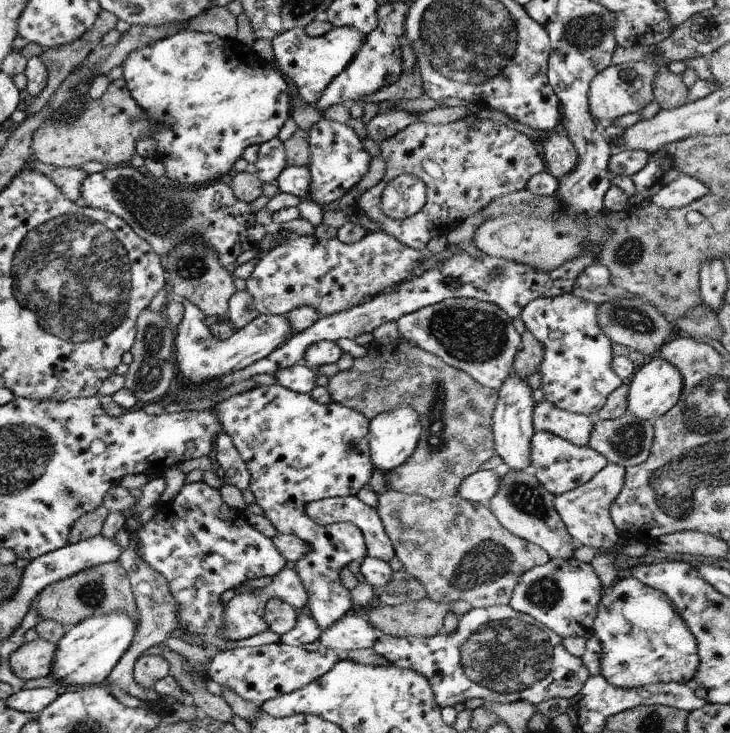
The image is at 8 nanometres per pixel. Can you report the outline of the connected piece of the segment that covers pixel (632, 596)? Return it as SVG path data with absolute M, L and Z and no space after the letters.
M631 577L617 580L600 596L591 634L601 644L599 672L611 686L637 688L655 682L691 685L698 664L696 642L662 592Z

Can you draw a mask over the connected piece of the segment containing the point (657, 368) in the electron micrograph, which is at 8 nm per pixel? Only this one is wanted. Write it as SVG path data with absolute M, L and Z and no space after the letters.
M657 355L650 357L646 364L638 367L632 374L632 377L626 382L626 411L639 418L652 423L659 416L663 416L667 410L675 406L679 400L679 393L682 389L681 375L677 372L675 366L665 362Z

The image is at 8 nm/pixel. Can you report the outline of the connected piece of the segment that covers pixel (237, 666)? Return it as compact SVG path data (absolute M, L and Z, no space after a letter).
M278 641L257 647L240 647L213 653L205 668L207 679L229 688L243 700L250 700L259 706L267 699L286 695L307 686L325 672L329 672L337 661L337 656L331 649L307 651L299 646Z

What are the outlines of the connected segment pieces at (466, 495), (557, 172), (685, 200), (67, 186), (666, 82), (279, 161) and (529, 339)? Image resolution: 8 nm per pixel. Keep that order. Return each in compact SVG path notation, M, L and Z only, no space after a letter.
M502 468L496 470L479 470L469 474L457 486L457 496L460 499L482 504L489 504L489 498L499 490Z
M560 130L538 141L537 145L542 156L543 169L553 178L561 178L575 168L577 153L570 140Z
M680 174L651 196L649 202L665 210L683 208L707 193L707 188L699 180L695 180L695 177Z
M33 158L27 161L27 166L31 166L35 172L41 172L45 178L49 178L53 182L53 186L57 186L61 190L61 194L75 202L79 198L79 186L83 182L83 178L87 178L87 173L75 167L54 167Z
M661 69L653 78L653 96L660 110L673 110L689 103L687 91L681 75L670 73L666 69Z
M276 137L258 145L257 160L250 170L259 178L261 184L274 184L279 172L286 166L284 146Z
M529 332L520 334L520 342L512 362L512 368L519 378L525 378L533 372L538 372L541 366L543 348L538 340Z

